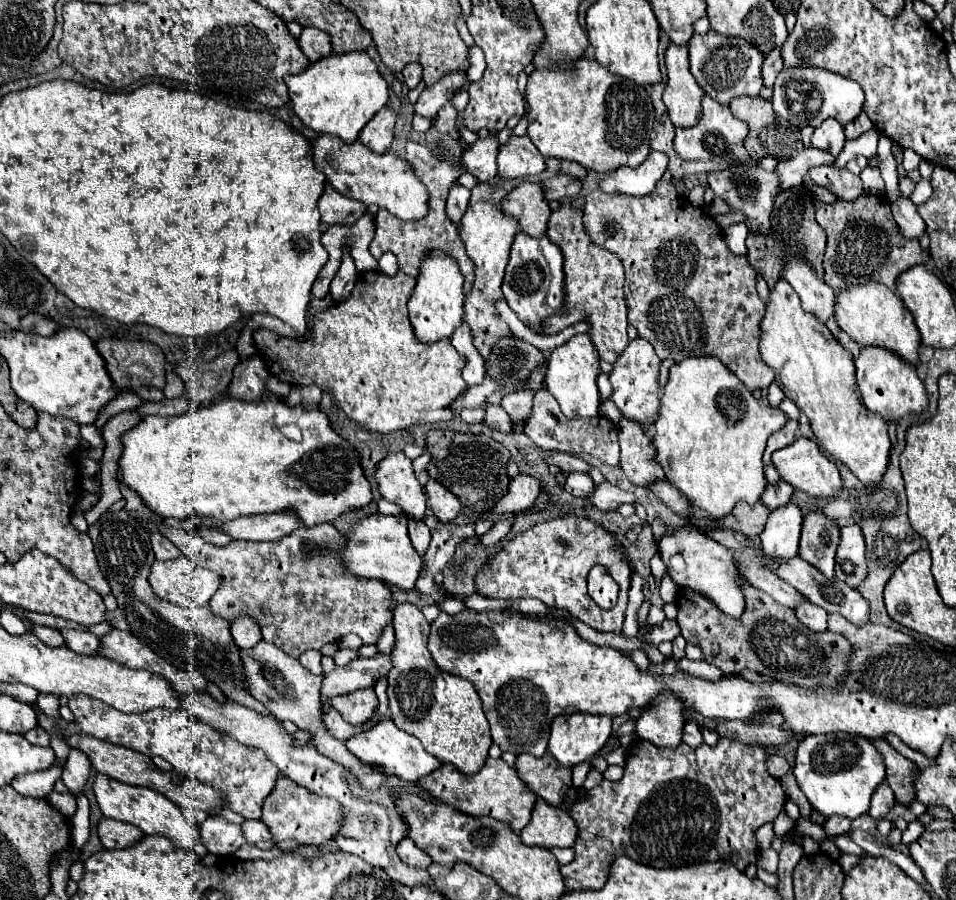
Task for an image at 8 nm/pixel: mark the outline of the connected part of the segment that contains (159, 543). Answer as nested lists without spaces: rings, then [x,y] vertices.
[[[152,534],[152,550],[156,554],[156,560],[176,560],[182,556],[182,552],[160,534]]]

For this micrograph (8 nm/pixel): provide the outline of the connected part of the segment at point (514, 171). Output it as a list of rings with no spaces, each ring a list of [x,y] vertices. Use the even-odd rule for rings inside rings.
[[[512,136],[498,152],[498,176],[500,178],[522,178],[536,176],[546,170],[542,154],[528,136]]]

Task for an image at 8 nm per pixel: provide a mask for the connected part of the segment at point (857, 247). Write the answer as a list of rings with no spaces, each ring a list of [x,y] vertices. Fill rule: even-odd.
[[[862,194],[852,202],[838,198],[832,204],[814,200],[816,220],[828,234],[824,254],[824,282],[834,290],[848,290],[850,286],[880,282],[886,288],[896,288],[896,278],[914,264],[924,262],[926,252],[918,240],[904,240],[890,212],[890,202],[884,194]]]

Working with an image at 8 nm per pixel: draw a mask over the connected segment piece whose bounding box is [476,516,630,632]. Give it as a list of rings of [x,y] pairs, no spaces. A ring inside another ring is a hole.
[[[564,516],[536,524],[534,528],[518,534],[514,540],[504,542],[502,550],[486,560],[486,564],[476,574],[476,592],[484,598],[500,598],[500,600],[536,598],[544,602],[548,608],[568,610],[574,618],[586,622],[598,632],[622,632],[630,590],[630,568],[600,538],[614,538],[614,536],[596,522],[578,516]],[[560,540],[564,540],[568,548],[562,546]],[[594,562],[602,564],[614,578],[614,582],[620,586],[618,604],[610,610],[600,608],[588,594],[586,578]]]

